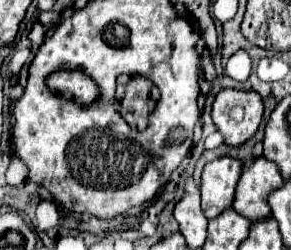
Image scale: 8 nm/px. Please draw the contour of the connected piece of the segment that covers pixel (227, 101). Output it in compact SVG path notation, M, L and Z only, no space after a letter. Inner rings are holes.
M222 89L212 105L212 121L228 145L248 141L256 133L262 113L264 101L256 91Z

